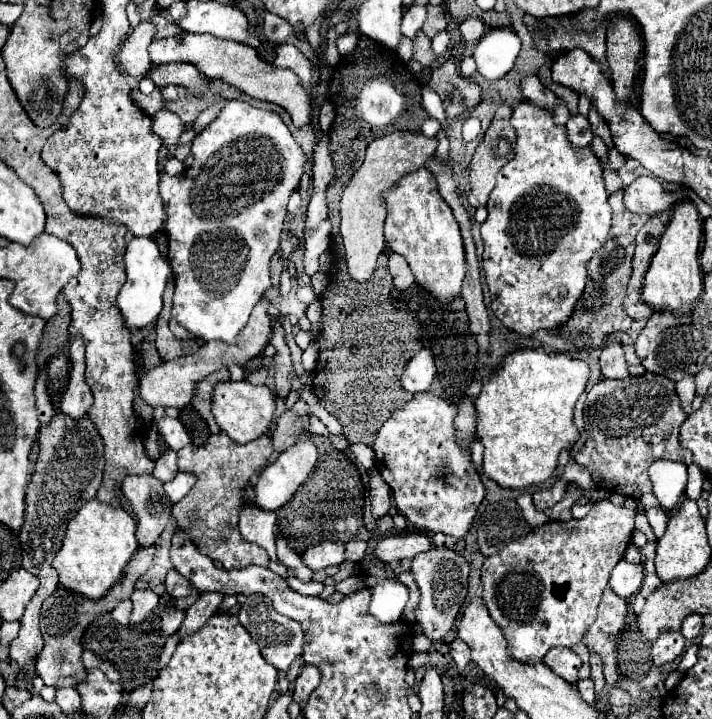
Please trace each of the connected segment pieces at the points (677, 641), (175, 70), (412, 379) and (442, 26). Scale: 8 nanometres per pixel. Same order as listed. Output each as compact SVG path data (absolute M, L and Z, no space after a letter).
M662 632L660 638L654 642L652 646L652 660L654 660L654 666L664 666L672 660L676 660L682 652L684 652L684 646L686 646L686 640L684 636L678 632Z
M158 64L150 70L150 78L158 88L176 84L176 86L184 86L196 94L206 88L206 78L192 64Z
M422 348L418 352L418 356L414 356L406 368L404 368L404 374L400 378L402 382L402 388L406 392L426 392L434 380L434 374L436 374L436 366L434 366L434 356L430 350Z
M428 4L428 18L422 26L422 32L428 36L428 38L434 38L438 32L446 30L448 26L448 20L446 20L446 14L444 14L444 8L442 6L430 6Z

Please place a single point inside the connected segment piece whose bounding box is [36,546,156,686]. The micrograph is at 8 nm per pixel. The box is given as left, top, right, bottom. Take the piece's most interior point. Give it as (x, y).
(65, 614)

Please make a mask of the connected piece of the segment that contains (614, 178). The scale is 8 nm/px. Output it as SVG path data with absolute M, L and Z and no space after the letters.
M604 170L604 182L606 182L608 194L612 194L614 190L622 188L622 180L620 180L618 172L614 172L614 170Z

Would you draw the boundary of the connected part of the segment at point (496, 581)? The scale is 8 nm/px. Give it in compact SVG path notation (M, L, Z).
M600 500L582 520L546 522L496 556L486 558L482 566L482 602L508 640L510 658L536 664L550 648L572 648L582 640L596 620L610 572L624 556L632 530L634 510Z

